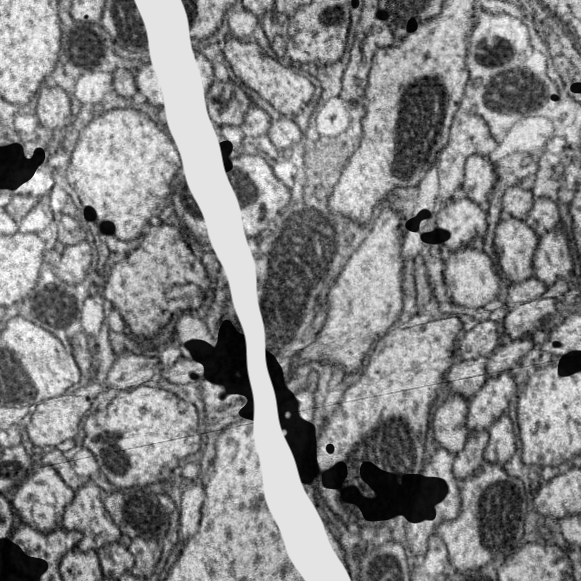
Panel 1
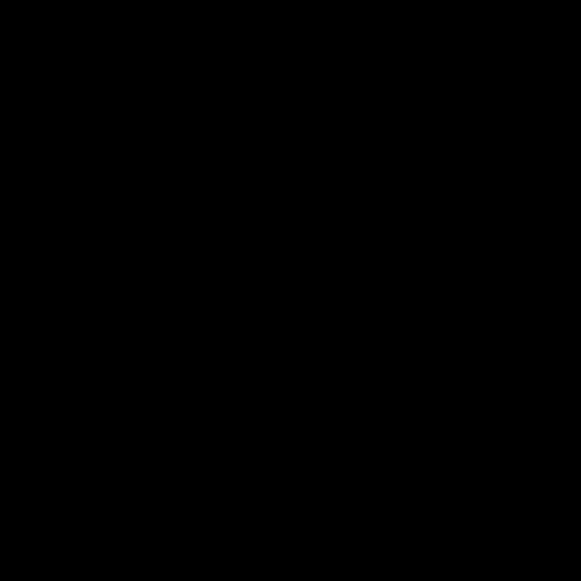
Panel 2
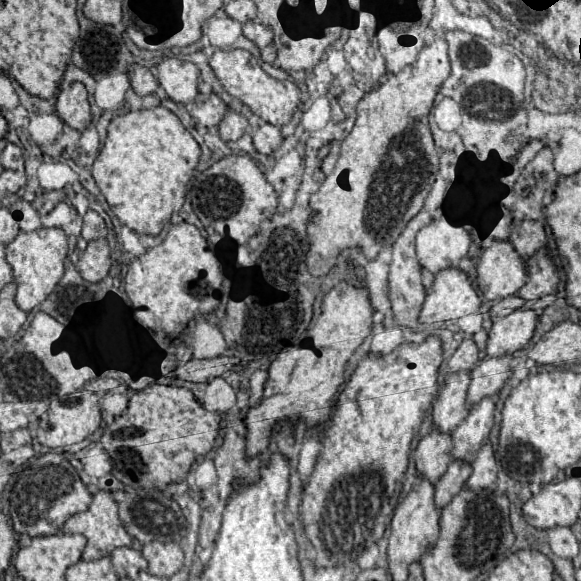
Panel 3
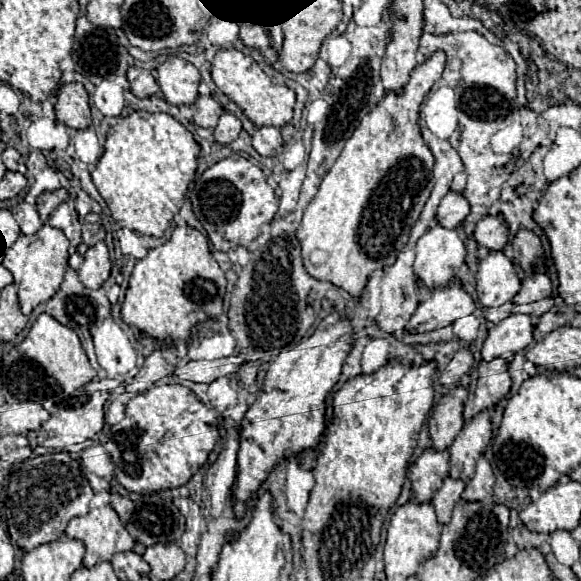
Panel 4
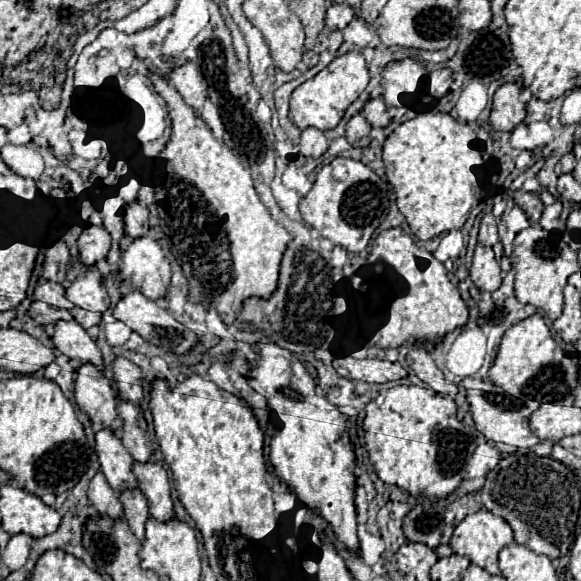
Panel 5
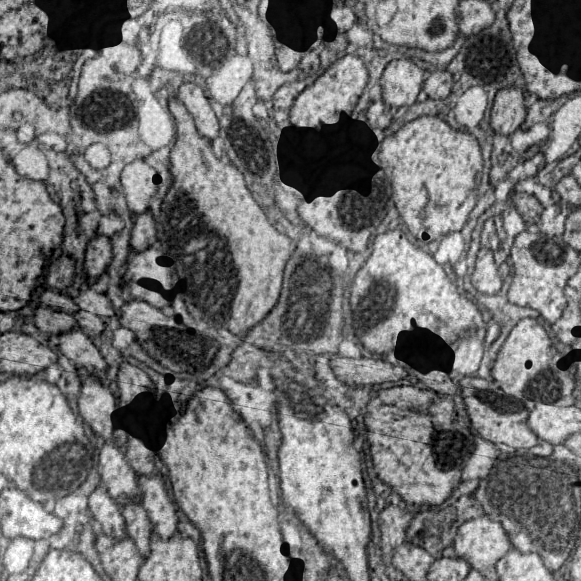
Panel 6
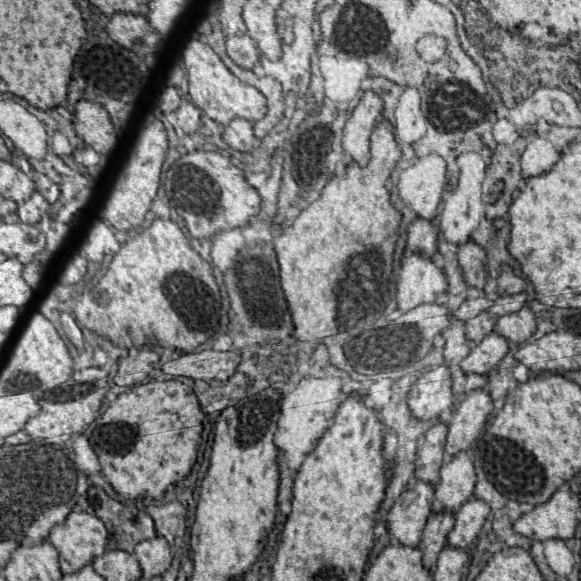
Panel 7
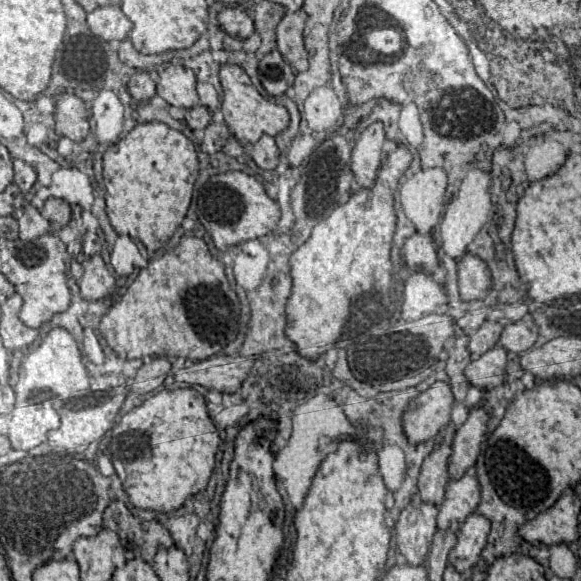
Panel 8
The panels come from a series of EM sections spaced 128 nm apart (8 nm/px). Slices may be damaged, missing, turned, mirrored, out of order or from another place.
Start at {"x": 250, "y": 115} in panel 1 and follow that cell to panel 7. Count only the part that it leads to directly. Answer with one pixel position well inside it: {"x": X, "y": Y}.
{"x": 188, "y": 117}

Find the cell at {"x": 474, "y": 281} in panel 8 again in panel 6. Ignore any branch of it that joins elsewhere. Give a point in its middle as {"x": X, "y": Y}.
{"x": 97, "y": 257}

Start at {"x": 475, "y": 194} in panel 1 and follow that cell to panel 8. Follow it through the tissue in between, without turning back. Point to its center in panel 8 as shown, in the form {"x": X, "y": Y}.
{"x": 419, "y": 252}

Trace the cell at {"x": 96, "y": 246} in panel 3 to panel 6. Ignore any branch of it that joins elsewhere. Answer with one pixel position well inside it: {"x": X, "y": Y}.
{"x": 485, "y": 278}

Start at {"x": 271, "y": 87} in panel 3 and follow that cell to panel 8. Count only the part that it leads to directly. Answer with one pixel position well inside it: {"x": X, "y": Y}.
{"x": 246, "y": 112}

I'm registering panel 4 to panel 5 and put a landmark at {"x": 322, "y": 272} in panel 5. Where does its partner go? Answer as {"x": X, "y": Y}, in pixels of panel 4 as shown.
{"x": 258, "y": 272}

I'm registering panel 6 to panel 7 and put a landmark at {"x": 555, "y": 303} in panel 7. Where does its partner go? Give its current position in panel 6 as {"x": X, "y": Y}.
{"x": 19, "y": 306}

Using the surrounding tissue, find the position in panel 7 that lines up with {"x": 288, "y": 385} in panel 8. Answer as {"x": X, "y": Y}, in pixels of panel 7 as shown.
{"x": 277, "y": 379}

